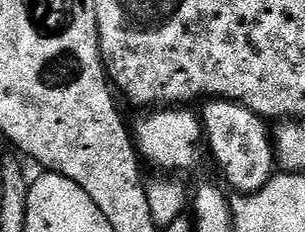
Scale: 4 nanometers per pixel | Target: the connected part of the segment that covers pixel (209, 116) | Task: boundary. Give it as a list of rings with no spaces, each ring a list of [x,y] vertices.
[[[208,100],[201,108],[204,140],[207,145],[210,143],[210,152],[223,178],[235,188],[235,193],[259,192],[276,175],[274,142],[267,121],[231,100]]]

